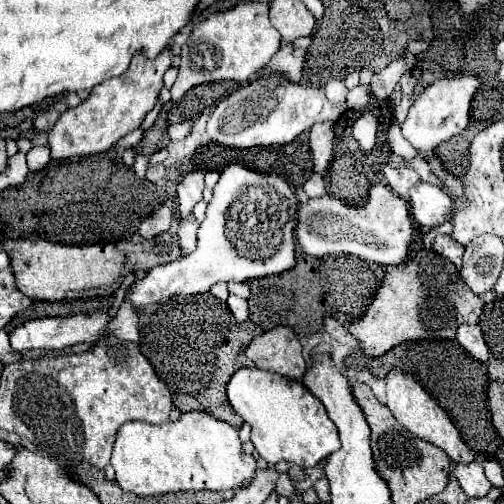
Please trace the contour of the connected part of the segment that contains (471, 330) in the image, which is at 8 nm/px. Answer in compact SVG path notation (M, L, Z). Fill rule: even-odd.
M460 325L458 334L456 334L456 340L460 342L462 348L466 348L479 362L485 363L490 358L489 348L479 325Z

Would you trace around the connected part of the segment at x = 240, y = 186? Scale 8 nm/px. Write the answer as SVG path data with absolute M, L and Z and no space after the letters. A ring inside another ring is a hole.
M230 164L216 182L212 190L212 200L206 208L206 218L198 228L198 244L196 250L188 256L178 258L176 262L168 262L152 268L142 280L138 280L130 292L130 302L136 308L144 308L148 304L160 302L162 298L170 298L174 294L202 294L212 288L212 284L220 280L250 280L264 278L272 274L280 274L284 270L294 268L296 264L296 210L298 200L292 192L292 186L280 178L278 174L260 174L240 164Z

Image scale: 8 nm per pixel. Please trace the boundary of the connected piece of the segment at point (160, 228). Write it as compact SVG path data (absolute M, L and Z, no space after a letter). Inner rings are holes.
M166 205L154 210L154 214L150 214L140 226L138 226L138 234L148 240L148 238L154 238L158 236L160 232L166 232L172 224L172 210Z

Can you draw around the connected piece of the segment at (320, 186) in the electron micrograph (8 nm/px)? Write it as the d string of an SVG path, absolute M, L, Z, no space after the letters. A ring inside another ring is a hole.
M317 172L312 173L304 183L303 189L310 198L319 198L327 193L323 176Z

